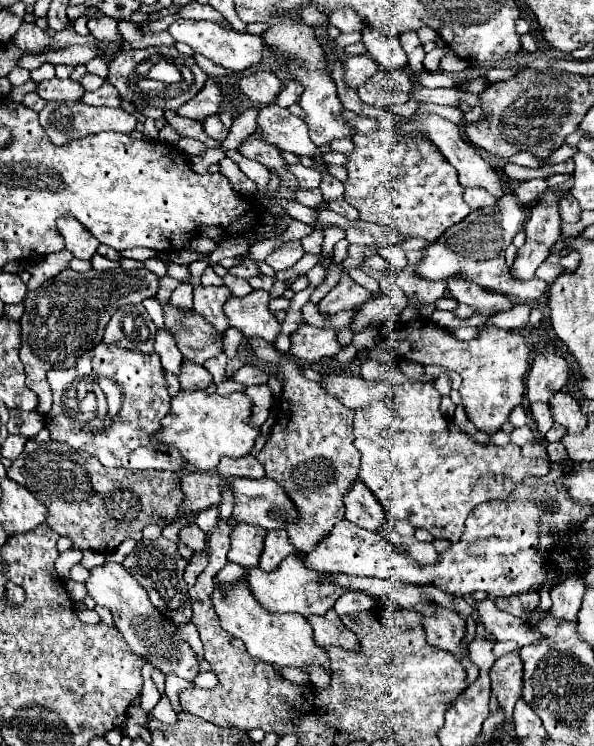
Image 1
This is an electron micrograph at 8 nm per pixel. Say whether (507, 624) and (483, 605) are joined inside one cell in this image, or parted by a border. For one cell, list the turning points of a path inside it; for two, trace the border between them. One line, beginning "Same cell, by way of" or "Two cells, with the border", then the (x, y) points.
Same cell, by way of (495, 614)

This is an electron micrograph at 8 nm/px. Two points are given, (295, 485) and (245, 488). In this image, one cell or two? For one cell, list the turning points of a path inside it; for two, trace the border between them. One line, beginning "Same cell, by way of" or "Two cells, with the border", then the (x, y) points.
Two cells, with the border (265, 477), (275, 480), (293, 500), (293, 505), (298, 507), (299, 515), (297, 522), (290, 524), (286, 529)

